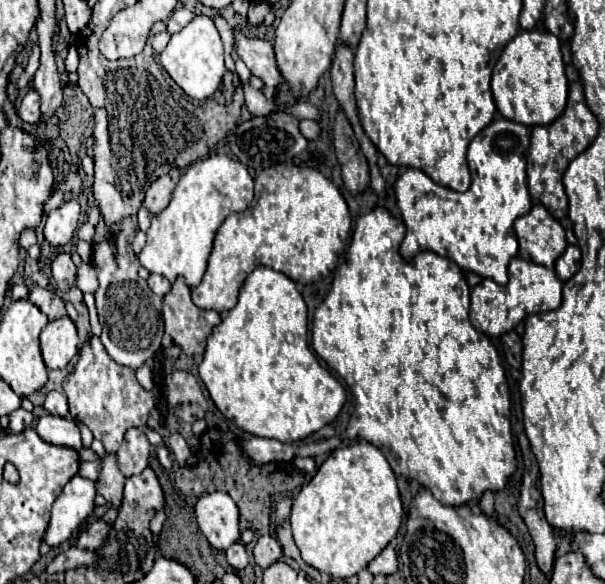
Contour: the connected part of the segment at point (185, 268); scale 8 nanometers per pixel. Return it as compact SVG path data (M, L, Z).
M211 155L195 161L185 175L181 175L171 203L151 217L147 243L137 255L141 267L159 273L169 281L183 275L189 287L197 287L207 269L207 259L213 247L219 225L231 213L247 209L253 199L253 177L247 167L227 155Z

